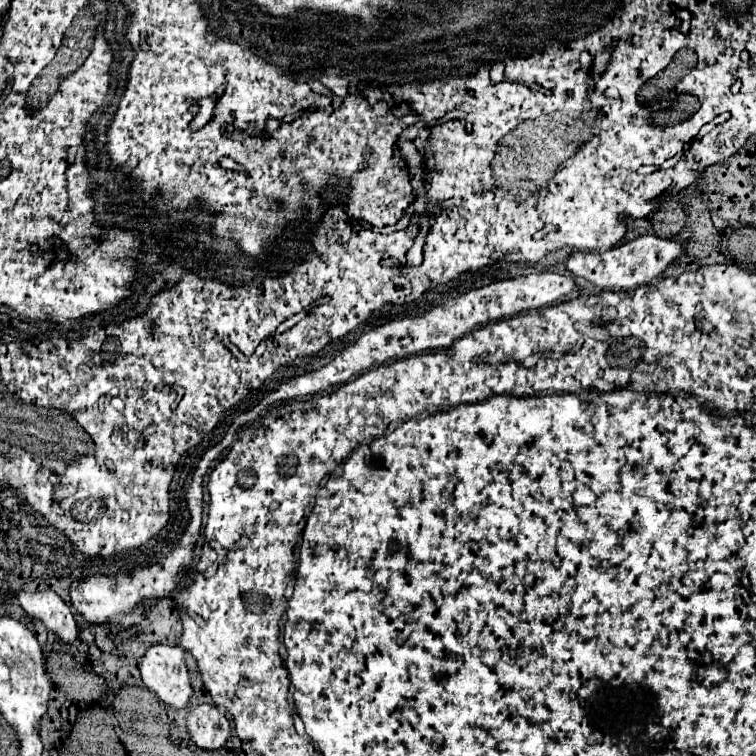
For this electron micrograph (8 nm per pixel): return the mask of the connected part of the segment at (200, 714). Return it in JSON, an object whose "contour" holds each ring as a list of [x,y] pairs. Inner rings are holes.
{"contour":[[[213,704],[191,706],[185,720],[191,742],[203,750],[219,750],[229,740],[231,724]]]}

